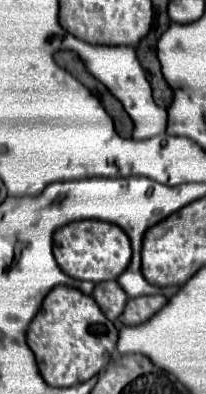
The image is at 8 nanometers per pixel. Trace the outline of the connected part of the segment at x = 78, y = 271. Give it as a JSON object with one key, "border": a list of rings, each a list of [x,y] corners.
{"border":[[[79,220],[59,228],[53,236],[53,254],[61,270],[77,280],[89,282],[107,282],[117,280],[121,272],[131,262],[131,242],[129,236],[111,222],[101,220]]]}

